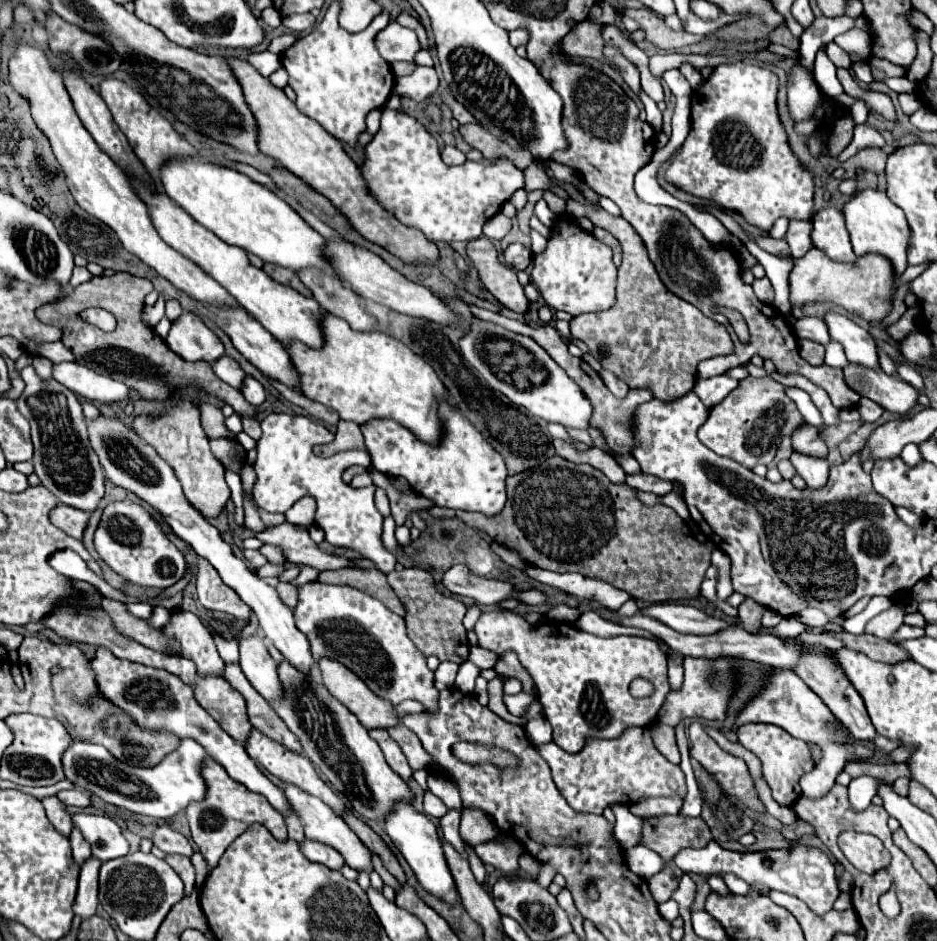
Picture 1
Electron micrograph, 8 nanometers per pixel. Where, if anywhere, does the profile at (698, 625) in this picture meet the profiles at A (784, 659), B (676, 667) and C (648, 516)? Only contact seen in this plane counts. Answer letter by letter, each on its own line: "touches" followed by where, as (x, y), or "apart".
A: touches (677, 630)
B: apart
C: touches (663, 602)

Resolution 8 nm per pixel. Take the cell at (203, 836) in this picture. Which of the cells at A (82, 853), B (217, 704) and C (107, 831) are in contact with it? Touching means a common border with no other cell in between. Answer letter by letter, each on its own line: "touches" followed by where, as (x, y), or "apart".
A: apart
B: apart
C: apart

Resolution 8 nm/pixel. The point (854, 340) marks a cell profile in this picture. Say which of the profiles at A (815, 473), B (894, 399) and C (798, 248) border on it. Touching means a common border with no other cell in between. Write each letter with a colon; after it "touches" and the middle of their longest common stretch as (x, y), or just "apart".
A: apart
B: touches (862, 365)
C: apart

